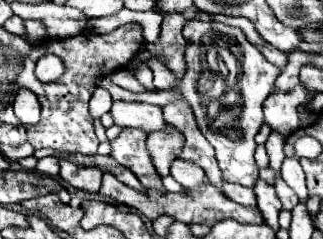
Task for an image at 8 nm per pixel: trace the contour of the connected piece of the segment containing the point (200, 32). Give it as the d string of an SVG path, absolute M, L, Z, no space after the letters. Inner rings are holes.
M188 21L182 29L184 39L188 43L186 49L186 61L188 61L188 73L182 79L182 87L178 91L156 91L156 93L130 93L116 83L110 81L108 75L96 77L94 87L106 89L112 99L128 99L128 101L144 101L158 107L164 107L166 103L184 97L190 107L194 109L194 115L198 119L198 127L204 131L206 139L216 151L216 161L222 171L222 177L232 183L240 183L244 187L254 187L258 181L258 165L254 161L254 137L260 131L264 123L262 115L262 103L272 93L276 77L282 73L276 65L266 61L266 57L246 39L246 35L238 27L228 27L222 23L200 23L200 21ZM194 67L220 67L220 79L214 79L210 69L204 69L204 75L198 73Z

